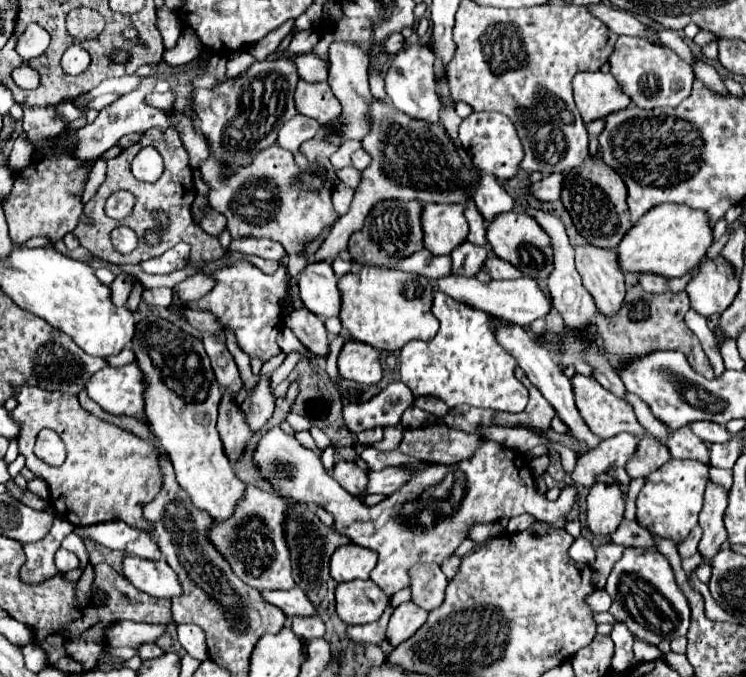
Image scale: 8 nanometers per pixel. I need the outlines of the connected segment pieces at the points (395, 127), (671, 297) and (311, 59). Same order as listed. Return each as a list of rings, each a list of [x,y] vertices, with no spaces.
[[[375,99],[371,105],[371,121],[373,127],[361,143],[363,149],[373,157],[373,161],[363,171],[363,181],[355,191],[349,213],[335,221],[329,237],[315,253],[317,261],[331,259],[337,257],[341,251],[347,251],[349,235],[363,227],[367,213],[379,201],[419,199],[423,203],[461,203],[471,195],[471,187],[475,183],[477,173],[465,167],[441,123],[431,125],[429,129],[429,123],[415,121],[399,113],[391,103],[385,105]]]
[[[639,285],[627,289],[625,305],[615,317],[603,317],[601,313],[595,315],[593,323],[597,329],[597,335],[603,339],[603,353],[609,359],[609,363],[615,367],[623,357],[643,357],[643,353],[655,353],[655,349],[675,349],[681,351],[689,365],[705,375],[705,377],[715,377],[713,367],[697,339],[697,335],[685,325],[685,313],[691,309],[687,301],[687,293],[663,293],[663,295],[653,295],[645,293]]]
[[[313,53],[297,55],[293,61],[295,61],[299,77],[303,77],[307,81],[325,81],[327,79],[325,63],[319,57],[315,57]]]

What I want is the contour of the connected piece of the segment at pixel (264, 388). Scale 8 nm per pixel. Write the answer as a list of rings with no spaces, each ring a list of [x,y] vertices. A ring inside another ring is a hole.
[[[263,377],[253,389],[251,397],[247,397],[241,403],[241,409],[243,409],[243,415],[247,417],[247,425],[251,427],[251,433],[259,433],[263,429],[263,425],[273,415],[273,407],[275,407],[275,397],[271,393],[269,379]]]

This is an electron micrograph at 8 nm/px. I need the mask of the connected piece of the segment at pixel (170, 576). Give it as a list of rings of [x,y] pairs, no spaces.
[[[125,557],[123,571],[125,571],[125,577],[137,589],[141,589],[153,597],[173,599],[173,597],[179,597],[179,593],[183,591],[183,587],[179,585],[179,577],[167,565],[165,559],[147,561],[147,559],[139,559],[139,557]]]

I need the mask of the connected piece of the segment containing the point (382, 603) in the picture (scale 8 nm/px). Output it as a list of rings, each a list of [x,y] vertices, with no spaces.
[[[371,579],[339,583],[337,591],[337,615],[347,625],[367,625],[381,617],[387,607],[387,595]]]

